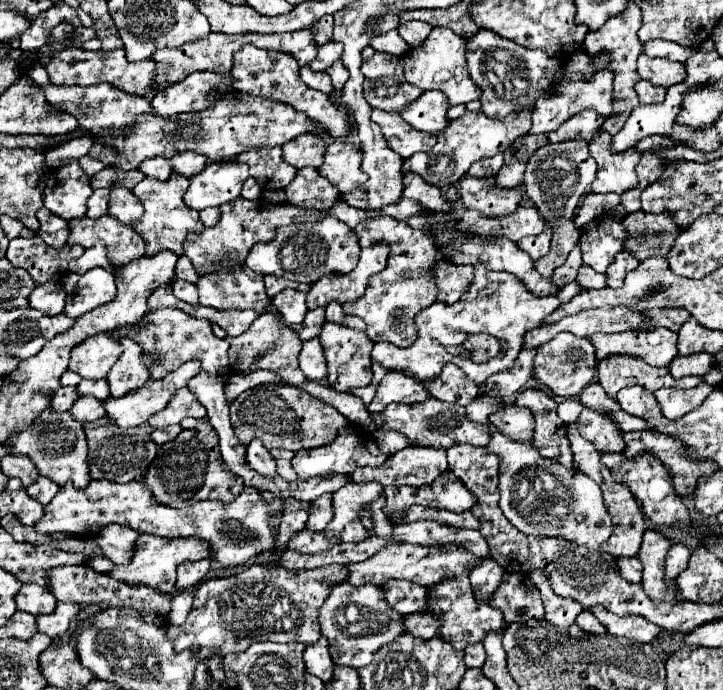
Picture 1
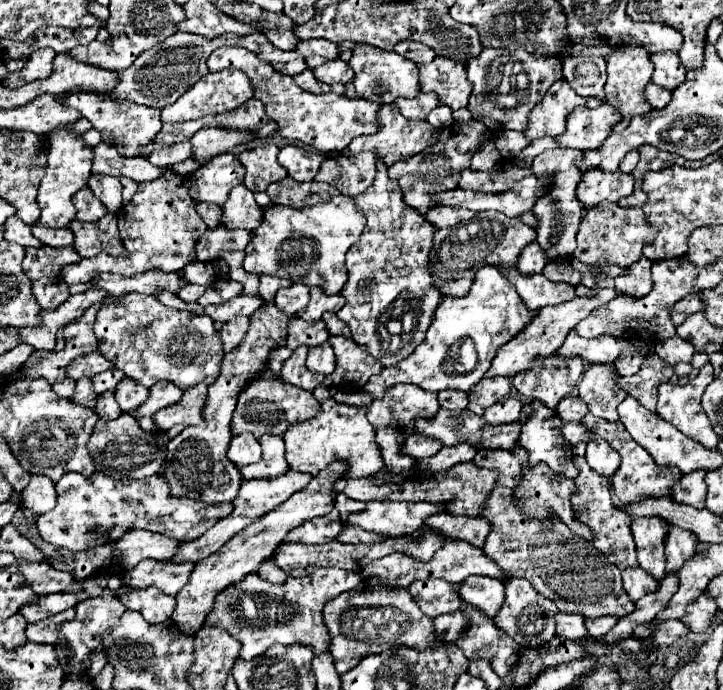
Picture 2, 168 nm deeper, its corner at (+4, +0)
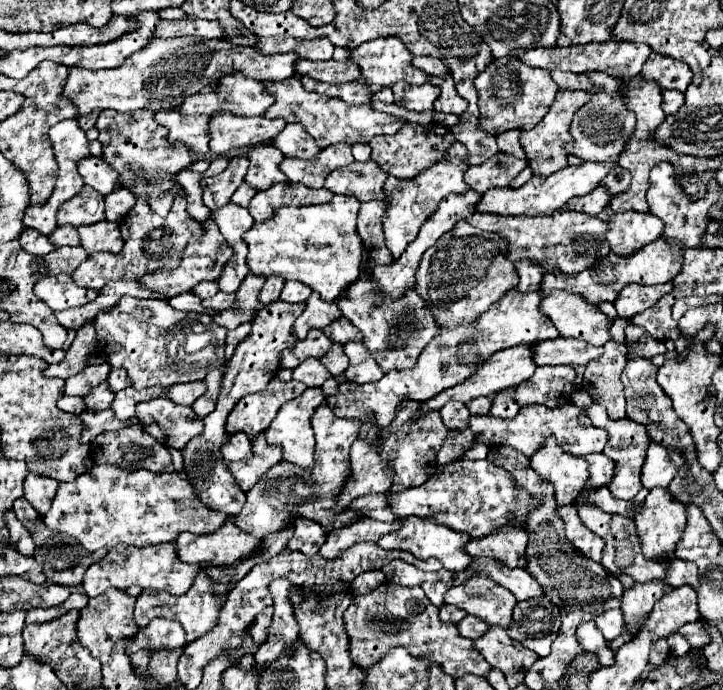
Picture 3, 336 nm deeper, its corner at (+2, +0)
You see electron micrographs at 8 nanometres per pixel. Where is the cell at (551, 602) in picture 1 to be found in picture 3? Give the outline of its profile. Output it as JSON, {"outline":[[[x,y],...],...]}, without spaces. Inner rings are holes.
{"outline":[[[588,621],[588,623],[582,623],[578,627],[578,641],[580,645],[594,653],[600,661],[602,667],[610,667],[614,665],[614,651],[610,651],[608,647],[608,641],[604,639],[604,635],[598,631],[598,627],[594,625],[594,621]]]}

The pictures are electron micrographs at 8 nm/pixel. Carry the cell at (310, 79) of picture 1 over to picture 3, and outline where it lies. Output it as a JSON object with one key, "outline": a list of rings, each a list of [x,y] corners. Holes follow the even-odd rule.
{"outline":[[[302,77],[300,81],[308,91],[316,91],[316,93],[322,93],[328,97],[338,97],[346,103],[370,103],[372,95],[374,95],[374,91],[366,83],[362,83],[362,79],[352,81],[352,83],[342,83],[342,85],[328,85],[328,83],[316,81],[312,77]]]}

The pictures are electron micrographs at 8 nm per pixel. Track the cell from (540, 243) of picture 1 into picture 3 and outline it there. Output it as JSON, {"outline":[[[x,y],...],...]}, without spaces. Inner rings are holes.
{"outline":[[[514,263],[516,271],[518,271],[518,277],[520,277],[520,283],[518,283],[518,291],[522,293],[530,293],[530,291],[540,291],[540,283],[542,283],[542,267],[534,265],[534,263]]]}

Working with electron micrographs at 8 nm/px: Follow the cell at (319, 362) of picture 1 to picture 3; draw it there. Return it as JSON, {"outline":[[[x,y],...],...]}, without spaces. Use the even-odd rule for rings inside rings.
{"outline":[[[334,343],[332,349],[322,357],[322,365],[332,373],[332,377],[340,377],[346,371],[348,357],[346,357],[340,343]]]}

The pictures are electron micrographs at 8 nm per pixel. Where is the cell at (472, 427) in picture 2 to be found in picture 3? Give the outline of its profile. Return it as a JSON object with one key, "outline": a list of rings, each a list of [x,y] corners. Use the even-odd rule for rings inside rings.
{"outline":[[[530,405],[520,407],[518,415],[514,419],[498,419],[492,415],[484,417],[470,417],[470,429],[476,433],[476,439],[486,445],[510,445],[516,451],[522,451],[526,457],[532,457],[548,437],[556,437],[556,443],[574,457],[586,457],[590,453],[600,453],[608,441],[608,433],[604,429],[598,429],[590,423],[586,411],[578,409],[576,405],[562,405],[562,407],[542,407],[542,405]]]}

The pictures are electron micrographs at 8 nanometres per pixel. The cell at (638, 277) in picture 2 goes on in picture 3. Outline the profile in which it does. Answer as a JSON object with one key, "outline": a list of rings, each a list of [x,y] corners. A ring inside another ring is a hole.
{"outline":[[[672,283],[648,285],[648,287],[646,285],[630,285],[630,287],[622,289],[618,299],[614,301],[614,307],[620,317],[630,319],[636,313],[642,313],[648,307],[652,307],[662,295],[668,295],[672,289],[674,289]]]}

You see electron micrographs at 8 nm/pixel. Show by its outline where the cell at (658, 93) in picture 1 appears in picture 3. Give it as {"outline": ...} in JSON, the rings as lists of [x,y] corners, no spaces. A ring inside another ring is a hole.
{"outline":[[[662,91],[662,109],[668,113],[668,115],[676,115],[678,109],[684,105],[684,93],[678,93],[678,91]]]}

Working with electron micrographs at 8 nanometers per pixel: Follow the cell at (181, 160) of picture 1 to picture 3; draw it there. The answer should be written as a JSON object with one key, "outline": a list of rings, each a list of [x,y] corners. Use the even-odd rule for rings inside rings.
{"outline":[[[218,111],[212,115],[210,127],[212,153],[236,157],[238,149],[242,147],[252,147],[274,139],[274,135],[286,127],[286,121],[268,117],[238,117],[230,115],[228,111]]]}

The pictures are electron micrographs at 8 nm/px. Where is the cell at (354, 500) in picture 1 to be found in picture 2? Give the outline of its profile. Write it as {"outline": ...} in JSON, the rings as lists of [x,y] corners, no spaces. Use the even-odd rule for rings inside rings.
{"outline":[[[338,495],[334,507],[340,511],[340,521],[346,523],[344,519],[348,519],[348,515],[350,515],[352,511],[362,511],[362,509],[364,509],[364,503],[362,503],[362,501],[354,501],[354,499],[346,497],[346,495]]]}

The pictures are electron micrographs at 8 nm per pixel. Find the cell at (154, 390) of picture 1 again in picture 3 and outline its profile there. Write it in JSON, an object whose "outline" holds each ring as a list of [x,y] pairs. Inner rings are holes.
{"outline":[[[194,381],[194,383],[186,383],[186,385],[174,385],[170,389],[168,397],[178,405],[190,405],[190,403],[194,403],[194,399],[198,399],[204,393],[206,393],[206,383]]]}

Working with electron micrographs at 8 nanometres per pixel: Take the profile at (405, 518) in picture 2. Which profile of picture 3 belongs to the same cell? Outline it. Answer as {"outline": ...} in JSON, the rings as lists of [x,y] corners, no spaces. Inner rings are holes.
{"outline":[[[362,517],[358,519],[358,523],[352,523],[350,527],[344,527],[342,531],[334,531],[334,535],[328,535],[326,543],[322,545],[320,555],[324,559],[336,559],[340,555],[340,551],[360,543],[360,541],[378,541],[382,535],[396,531],[400,525],[400,519],[396,519],[394,523],[382,523],[382,521],[374,521],[370,517]]]}

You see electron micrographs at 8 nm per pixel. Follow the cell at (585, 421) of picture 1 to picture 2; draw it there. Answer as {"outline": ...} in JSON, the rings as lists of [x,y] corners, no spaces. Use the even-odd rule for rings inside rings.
{"outline":[[[588,431],[588,447],[586,447],[586,461],[588,465],[598,471],[600,475],[612,477],[616,467],[620,465],[620,455],[616,449],[608,445],[608,441],[600,439],[592,431]]]}

